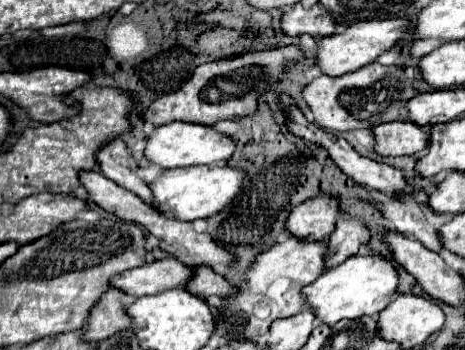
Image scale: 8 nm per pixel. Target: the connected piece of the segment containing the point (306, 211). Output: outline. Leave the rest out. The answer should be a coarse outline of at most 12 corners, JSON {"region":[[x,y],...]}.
{"region":[[321,192],[291,210],[287,230],[327,242],[339,198]]}

